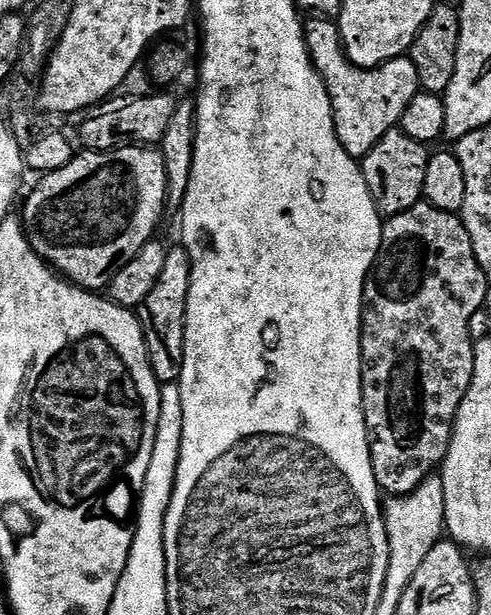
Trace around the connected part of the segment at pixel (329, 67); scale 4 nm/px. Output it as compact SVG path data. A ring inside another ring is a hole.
M312 17L309 20L309 23L307 20L303 24L304 44L308 46L308 55L328 90L338 141L342 141L342 149L346 149L346 153L350 153L353 159L363 160L364 156L370 153L370 149L374 149L374 145L378 145L382 137L386 137L386 133L399 128L402 113L406 113L406 105L410 105L410 101L414 101L414 97L420 94L422 88L418 81L418 69L414 69L414 61L410 57L391 59L381 67L354 65L344 53L344 40L340 38L339 26L328 17Z

